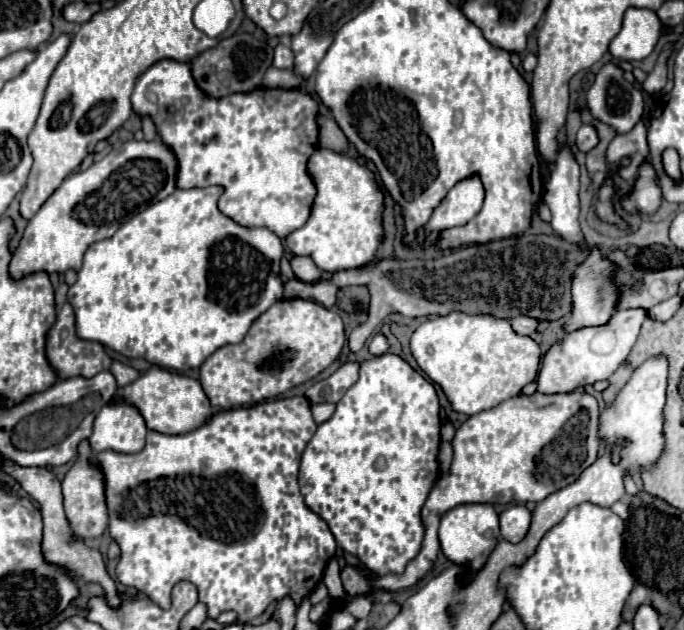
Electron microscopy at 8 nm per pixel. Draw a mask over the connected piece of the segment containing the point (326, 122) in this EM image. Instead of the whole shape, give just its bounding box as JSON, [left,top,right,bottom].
[317,114,349,154]

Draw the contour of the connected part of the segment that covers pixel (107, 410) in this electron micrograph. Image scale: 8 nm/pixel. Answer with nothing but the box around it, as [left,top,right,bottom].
[89,404,145,452]

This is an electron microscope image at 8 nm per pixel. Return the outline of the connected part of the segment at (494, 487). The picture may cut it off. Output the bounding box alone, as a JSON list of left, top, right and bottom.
[341,390,599,596]

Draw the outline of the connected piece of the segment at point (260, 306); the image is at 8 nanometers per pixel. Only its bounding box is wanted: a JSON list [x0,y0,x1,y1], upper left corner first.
[67,186,283,372]

